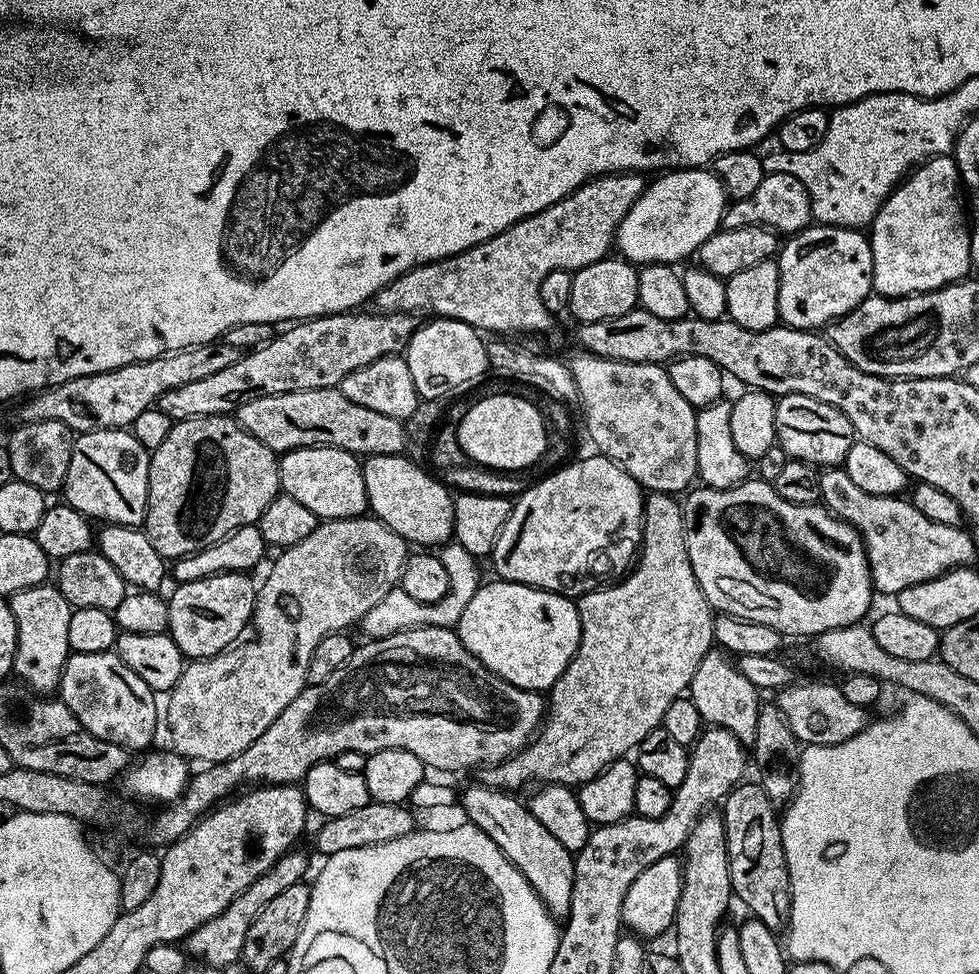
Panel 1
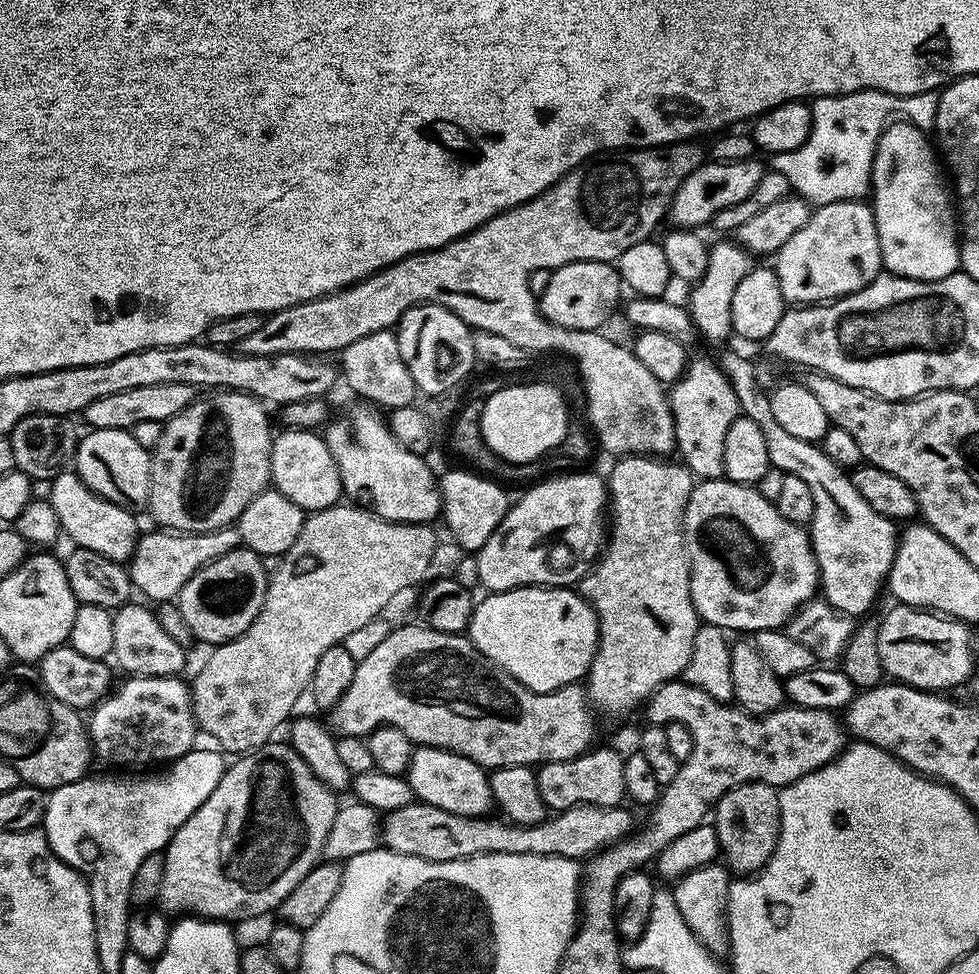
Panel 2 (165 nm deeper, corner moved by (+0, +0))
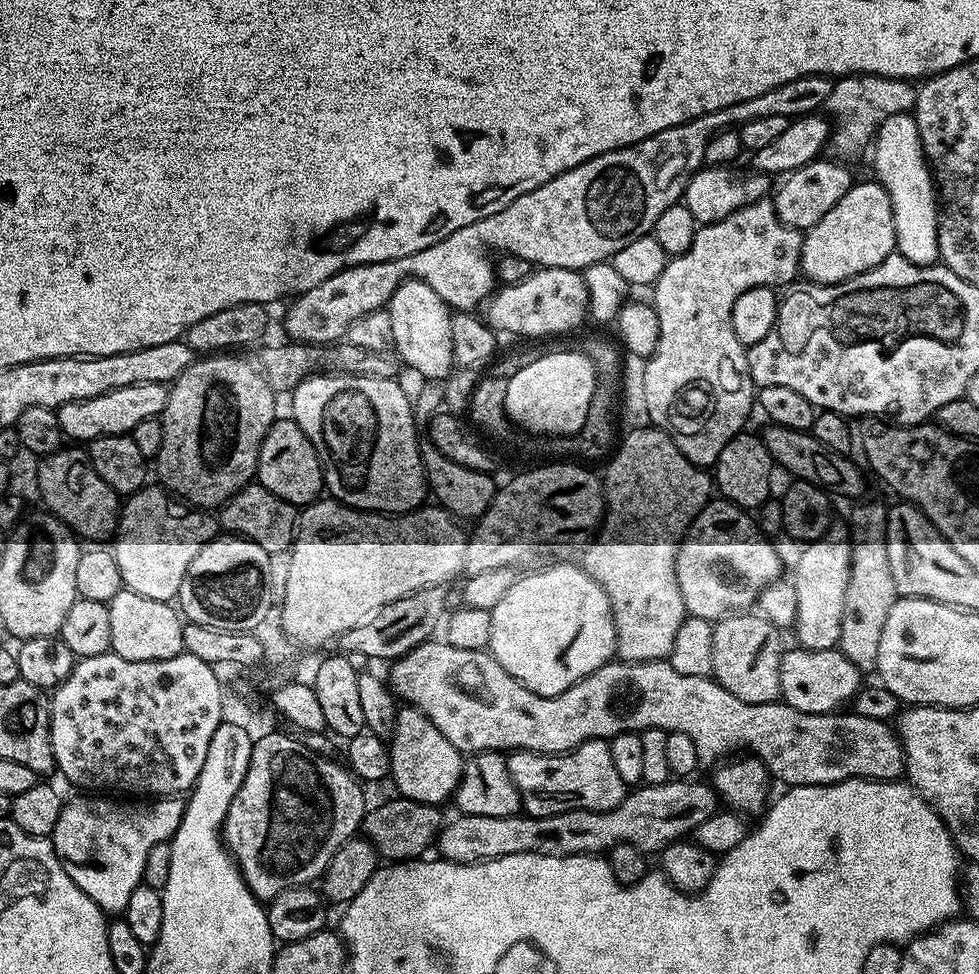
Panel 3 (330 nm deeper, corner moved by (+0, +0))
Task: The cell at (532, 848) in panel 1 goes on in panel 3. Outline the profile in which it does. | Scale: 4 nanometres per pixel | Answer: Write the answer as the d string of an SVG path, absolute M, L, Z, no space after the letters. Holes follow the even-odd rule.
M404 706L397 711L394 734L390 738L391 773L390 780L396 783L401 797L423 804L443 805L443 800L451 801L456 794L456 787L462 778L465 757L455 748L422 714L422 710Z

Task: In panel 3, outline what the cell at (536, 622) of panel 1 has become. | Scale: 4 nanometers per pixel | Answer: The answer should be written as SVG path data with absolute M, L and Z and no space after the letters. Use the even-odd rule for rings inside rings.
M552 564L541 572L513 579L502 594L502 602L491 610L490 642L488 648L494 659L518 682L522 682L539 696L557 696L562 690L570 690L582 678L594 674L603 664L616 656L616 627L612 607L606 598L606 590L585 574L576 564Z

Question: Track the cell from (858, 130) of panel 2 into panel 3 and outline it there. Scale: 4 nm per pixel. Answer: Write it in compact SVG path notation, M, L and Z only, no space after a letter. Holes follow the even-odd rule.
M853 74L839 77L833 83L826 105L827 115L834 125L830 132L830 148L837 152L835 155L856 156L863 148L865 151L875 137L876 129L887 116L895 112L912 112L915 109L917 91L915 83L891 80L885 76Z

